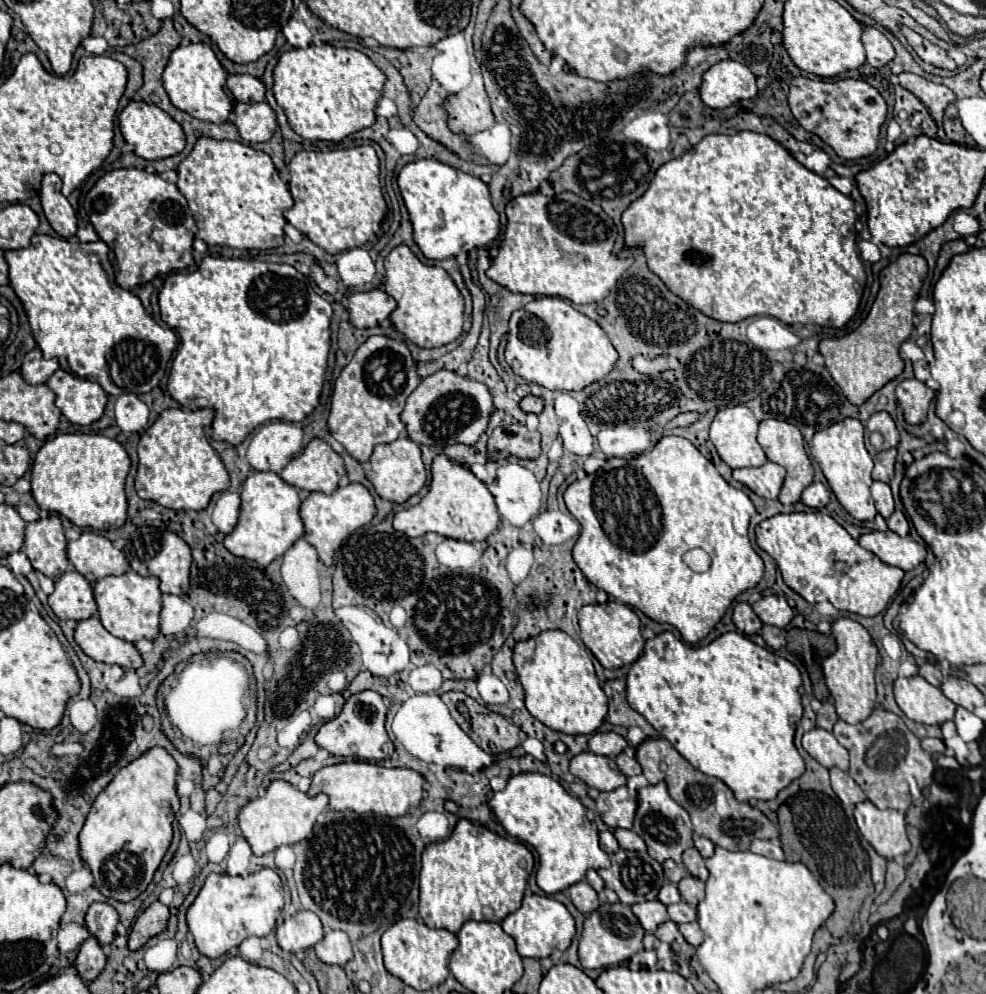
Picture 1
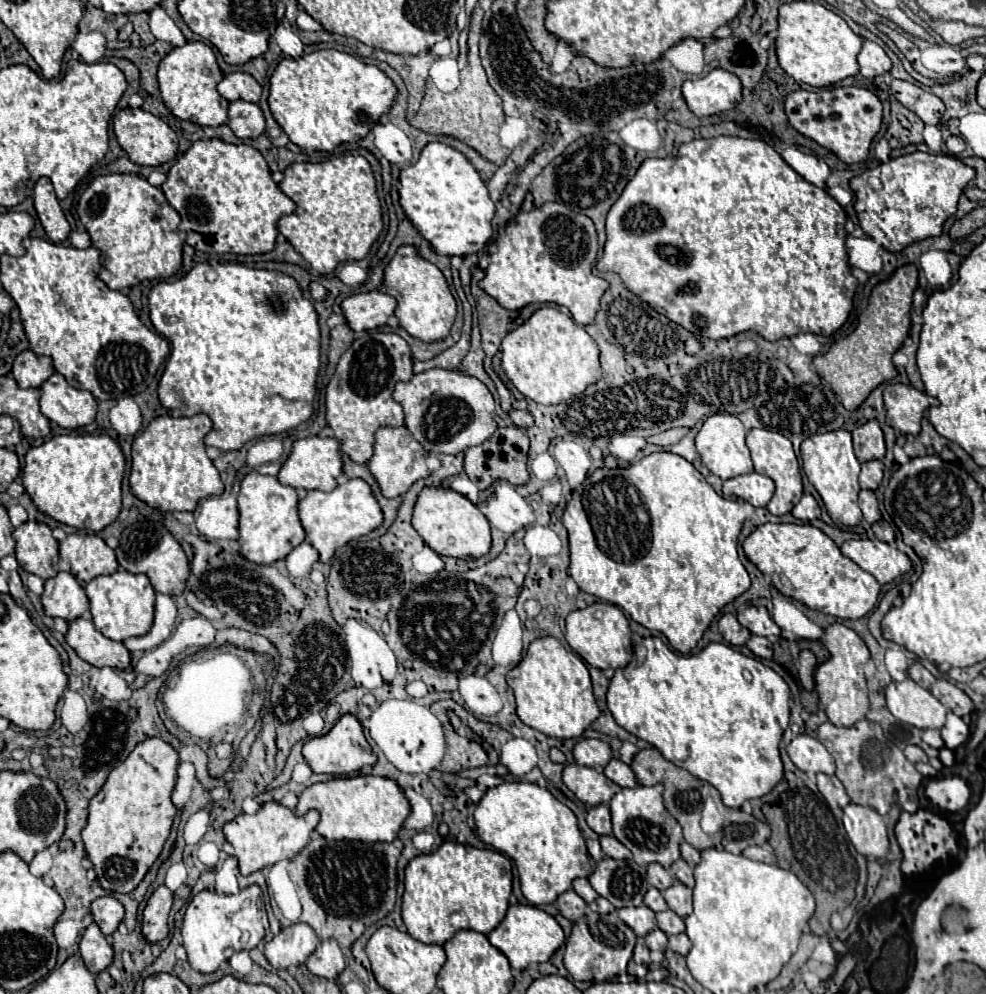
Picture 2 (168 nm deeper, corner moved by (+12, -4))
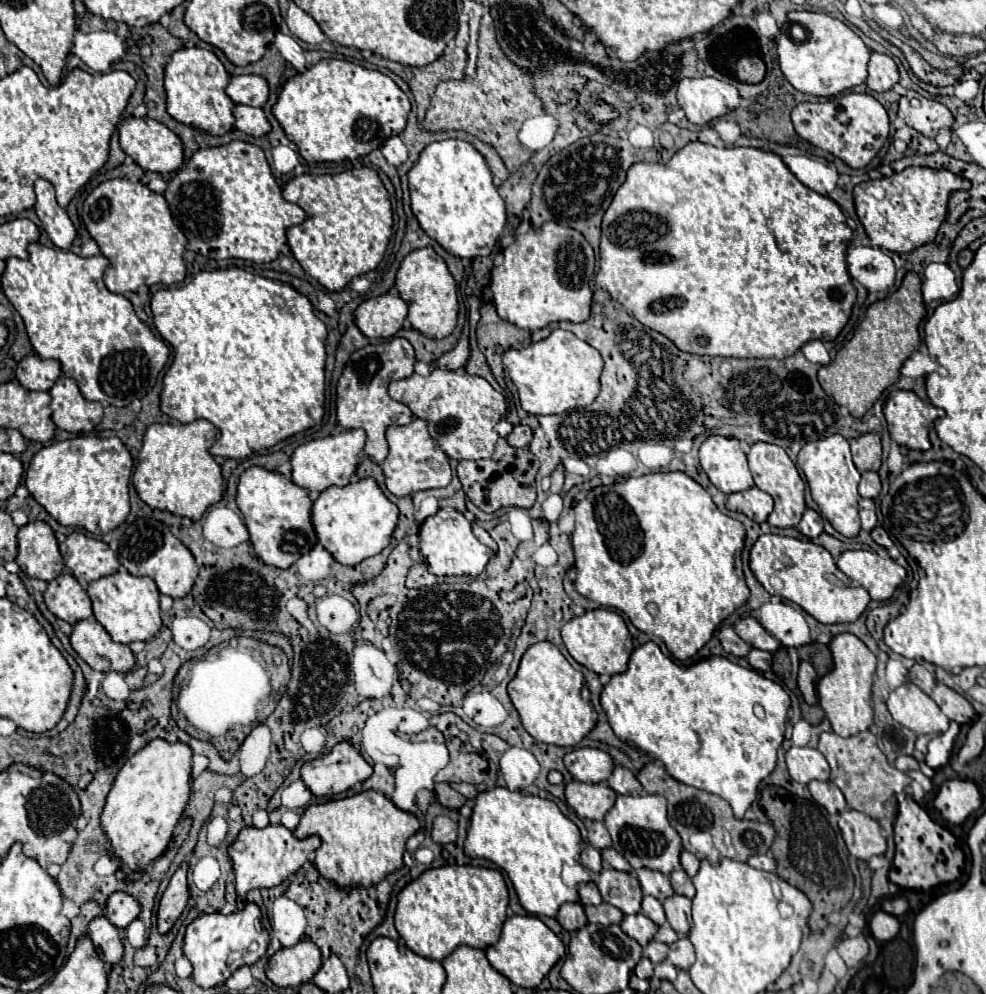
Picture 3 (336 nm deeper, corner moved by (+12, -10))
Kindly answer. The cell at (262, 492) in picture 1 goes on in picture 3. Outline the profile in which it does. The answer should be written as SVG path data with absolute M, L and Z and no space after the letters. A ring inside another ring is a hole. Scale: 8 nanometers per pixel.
M261 466L247 468L239 478L237 506L245 516L253 548L269 566L289 568L317 544L317 534L311 522L313 502L309 492L279 472L271 472Z

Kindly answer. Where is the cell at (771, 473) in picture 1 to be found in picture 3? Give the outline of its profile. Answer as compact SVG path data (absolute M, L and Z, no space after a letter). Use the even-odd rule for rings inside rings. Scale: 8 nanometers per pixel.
M753 486L753 488L745 490L745 492L729 494L729 498L727 498L727 510L745 514L753 522L761 524L773 512L773 498L767 492L763 492L757 486Z

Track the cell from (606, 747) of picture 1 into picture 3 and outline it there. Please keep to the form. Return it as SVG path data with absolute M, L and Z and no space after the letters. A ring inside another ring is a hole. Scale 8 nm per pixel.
M577 748L563 756L563 764L573 780L583 784L599 784L613 772L613 760L599 748Z

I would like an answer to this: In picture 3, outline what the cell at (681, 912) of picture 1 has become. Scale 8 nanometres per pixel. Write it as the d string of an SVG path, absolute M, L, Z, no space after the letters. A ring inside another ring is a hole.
M669 924L659 926L659 932L655 934L655 940L657 940L657 942L663 942L663 944L673 944L677 938L679 938L679 936L675 934L675 930L673 930Z

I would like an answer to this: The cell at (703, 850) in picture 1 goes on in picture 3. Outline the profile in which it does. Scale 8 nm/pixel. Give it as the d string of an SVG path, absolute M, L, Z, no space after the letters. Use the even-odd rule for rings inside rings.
M687 850L681 852L681 866L683 870L689 874L689 876L695 876L697 870L699 870L699 858Z

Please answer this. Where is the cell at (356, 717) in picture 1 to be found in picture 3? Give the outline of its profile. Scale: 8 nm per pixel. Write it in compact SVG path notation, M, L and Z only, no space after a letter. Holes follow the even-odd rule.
M339 742L329 754L305 762L301 768L301 780L305 786L315 796L327 798L347 792L357 782L365 782L371 774L373 768L349 742Z

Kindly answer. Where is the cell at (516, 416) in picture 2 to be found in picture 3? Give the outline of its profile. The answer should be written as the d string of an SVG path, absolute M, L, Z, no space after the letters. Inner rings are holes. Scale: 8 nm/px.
M517 424L513 428L513 432L507 436L507 442L513 448L527 448L529 442L531 442L531 438L533 438L533 430L527 424Z

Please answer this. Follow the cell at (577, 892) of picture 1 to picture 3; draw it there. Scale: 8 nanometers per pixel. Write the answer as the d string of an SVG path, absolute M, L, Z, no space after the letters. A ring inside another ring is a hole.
M567 902L559 908L559 914L557 914L557 922L567 930L567 932L575 932L579 928L583 928L587 924L587 918L585 918L585 912L583 912L583 906L581 904L573 904L573 902Z

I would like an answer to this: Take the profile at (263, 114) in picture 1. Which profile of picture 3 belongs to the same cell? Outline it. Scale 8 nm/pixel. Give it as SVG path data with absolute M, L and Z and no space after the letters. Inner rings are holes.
M237 104L233 108L233 116L235 116L235 128L249 136L265 136L271 132L271 124L263 114L263 108Z

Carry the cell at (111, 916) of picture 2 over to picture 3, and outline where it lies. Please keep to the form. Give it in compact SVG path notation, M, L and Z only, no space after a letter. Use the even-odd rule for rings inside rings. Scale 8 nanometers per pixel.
M115 892L107 898L107 910L105 916L113 920L119 928L127 928L141 912L141 904L127 892Z

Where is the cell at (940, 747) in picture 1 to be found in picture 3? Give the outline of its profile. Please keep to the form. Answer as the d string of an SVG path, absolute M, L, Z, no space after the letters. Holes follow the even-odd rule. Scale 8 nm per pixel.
M897 756L893 766L897 770L903 770L903 772L907 772L907 770L919 770L919 762L913 756Z

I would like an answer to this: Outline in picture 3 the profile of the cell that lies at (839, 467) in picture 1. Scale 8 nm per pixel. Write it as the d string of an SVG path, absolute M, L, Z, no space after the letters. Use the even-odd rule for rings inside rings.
M833 434L823 440L809 442L801 448L801 452L797 456L797 466L803 470L803 474L809 482L809 488L811 488L811 496L817 502L821 514L831 522L831 526L839 534L843 534L847 538L855 538L861 530L861 520L859 520L859 512L857 512L857 502L859 502L857 484L859 484L861 474L853 466L849 442L841 434Z

